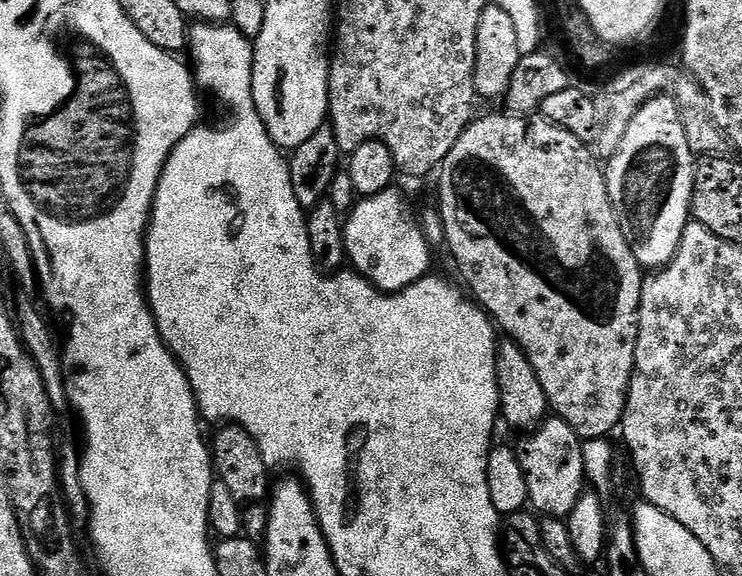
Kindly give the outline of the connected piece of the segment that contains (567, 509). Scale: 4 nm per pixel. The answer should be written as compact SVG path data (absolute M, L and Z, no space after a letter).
M549 418L521 440L524 441L518 444L516 457L526 474L528 504L537 513L544 512L540 514L545 517L567 518L582 498L588 478L584 465L584 445L579 434L565 420Z

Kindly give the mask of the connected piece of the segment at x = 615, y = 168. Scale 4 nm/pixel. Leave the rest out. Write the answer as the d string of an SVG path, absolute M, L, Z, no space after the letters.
M657 94L641 104L640 109L632 116L626 138L622 138L622 146L618 146L618 154L614 154L606 164L610 202L618 214L618 222L622 224L622 234L626 234L626 242L630 242L634 258L644 270L666 268L676 256L686 226L690 223L692 195L696 185L698 160L690 150L680 108L671 95L664 95Z

